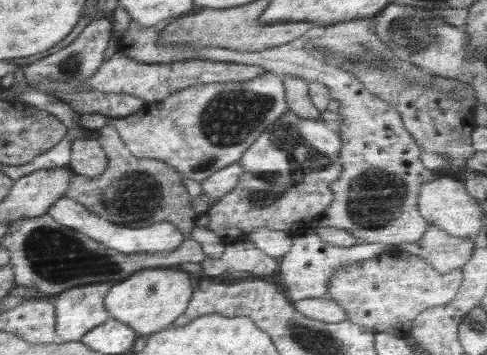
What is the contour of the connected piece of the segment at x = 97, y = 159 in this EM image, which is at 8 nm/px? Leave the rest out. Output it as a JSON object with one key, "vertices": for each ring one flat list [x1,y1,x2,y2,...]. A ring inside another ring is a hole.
{"vertices":[[73,139,71,143,72,172,88,178,96,178,107,169,109,158,98,139]]}

